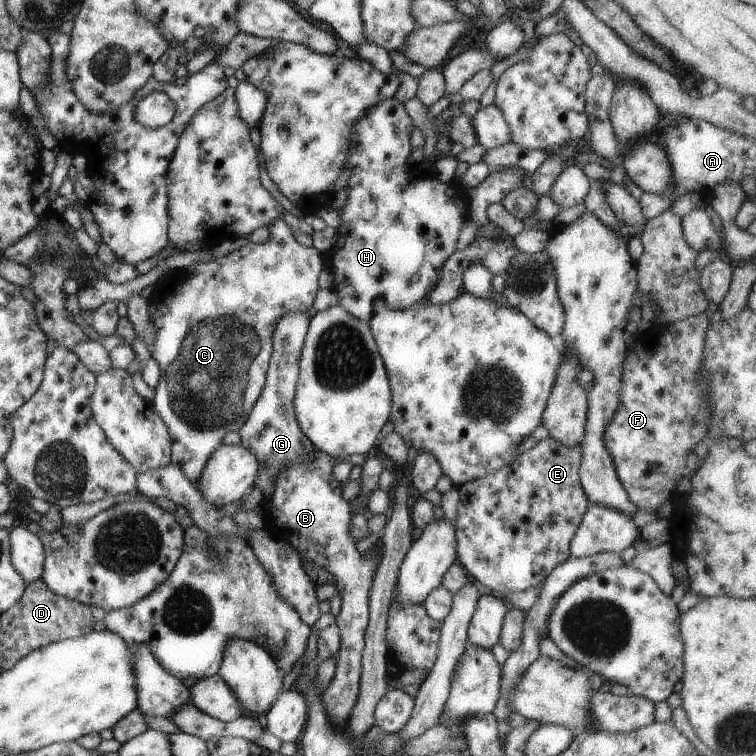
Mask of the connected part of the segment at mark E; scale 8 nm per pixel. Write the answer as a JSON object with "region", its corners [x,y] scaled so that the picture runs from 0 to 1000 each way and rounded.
{"region":[[[725,578],[657,623],[606,643],[601,728],[618,761],[661,788],[671,782],[710,776],[734,749],[754,735],[753,720],[779,667],[766,638],[767,606],[766,589],[745,591]]]}

